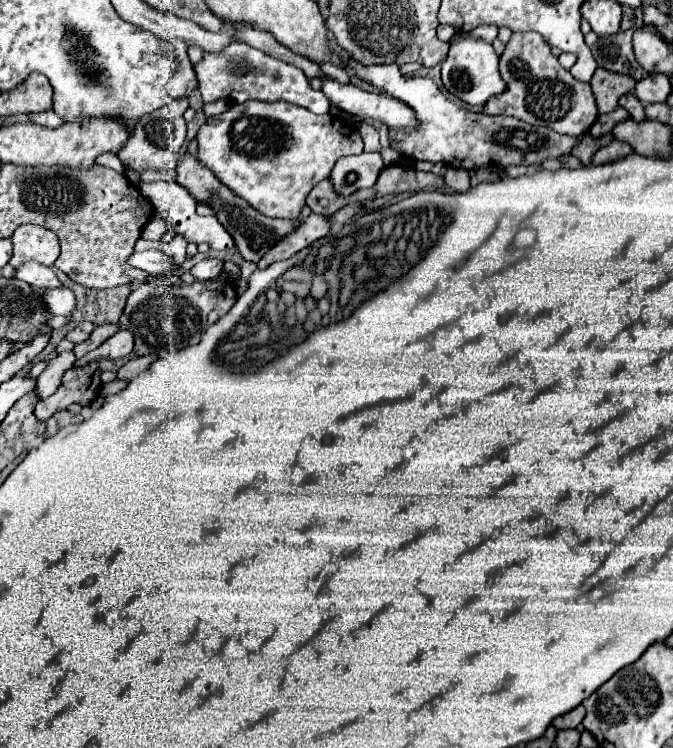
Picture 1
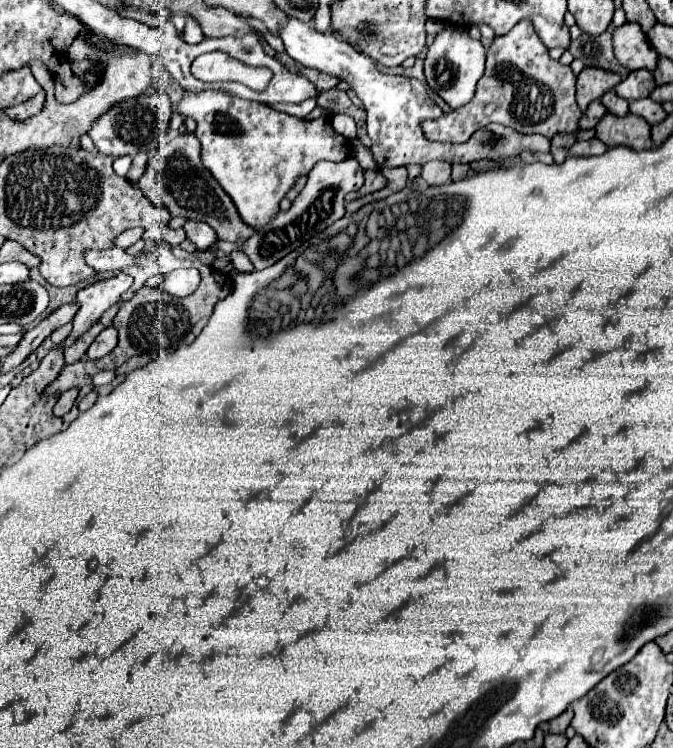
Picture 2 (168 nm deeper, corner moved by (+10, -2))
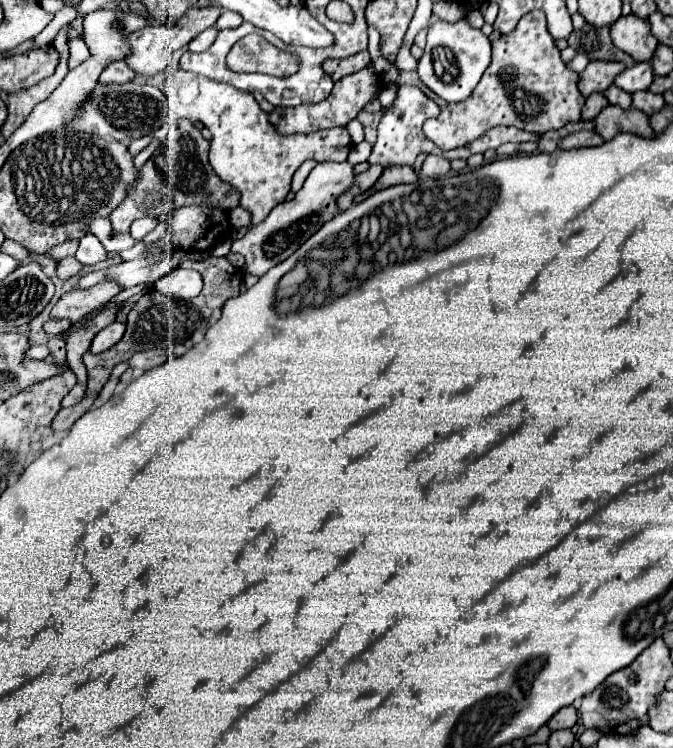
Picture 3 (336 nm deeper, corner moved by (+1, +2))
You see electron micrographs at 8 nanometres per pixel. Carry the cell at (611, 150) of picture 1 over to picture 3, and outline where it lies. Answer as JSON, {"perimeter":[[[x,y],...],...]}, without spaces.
{"perimeter":[[[573,132],[567,138],[561,140],[559,148],[561,150],[573,150],[581,146],[601,146],[605,140],[597,132]]]}

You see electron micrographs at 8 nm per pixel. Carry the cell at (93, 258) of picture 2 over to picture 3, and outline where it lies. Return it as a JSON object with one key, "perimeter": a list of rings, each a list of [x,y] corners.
{"perimeter":[[[87,234],[87,236],[81,238],[81,242],[79,242],[79,248],[77,248],[75,258],[77,258],[81,264],[91,266],[91,264],[97,264],[97,262],[105,260],[105,258],[107,258],[107,250],[105,250],[103,244],[97,240],[97,236]]]}

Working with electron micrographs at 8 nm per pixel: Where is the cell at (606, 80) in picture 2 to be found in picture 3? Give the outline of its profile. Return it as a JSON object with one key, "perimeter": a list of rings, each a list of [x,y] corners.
{"perimeter":[[[591,60],[587,68],[579,74],[579,92],[587,98],[593,92],[605,92],[613,80],[625,70],[621,62],[603,62]]]}

